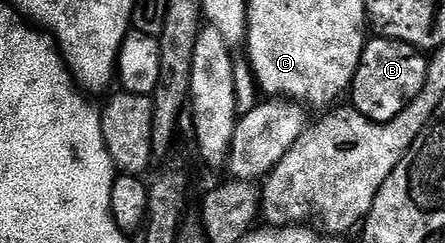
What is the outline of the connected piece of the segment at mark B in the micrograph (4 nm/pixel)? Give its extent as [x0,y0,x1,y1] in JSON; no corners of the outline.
[351,36,429,121]

